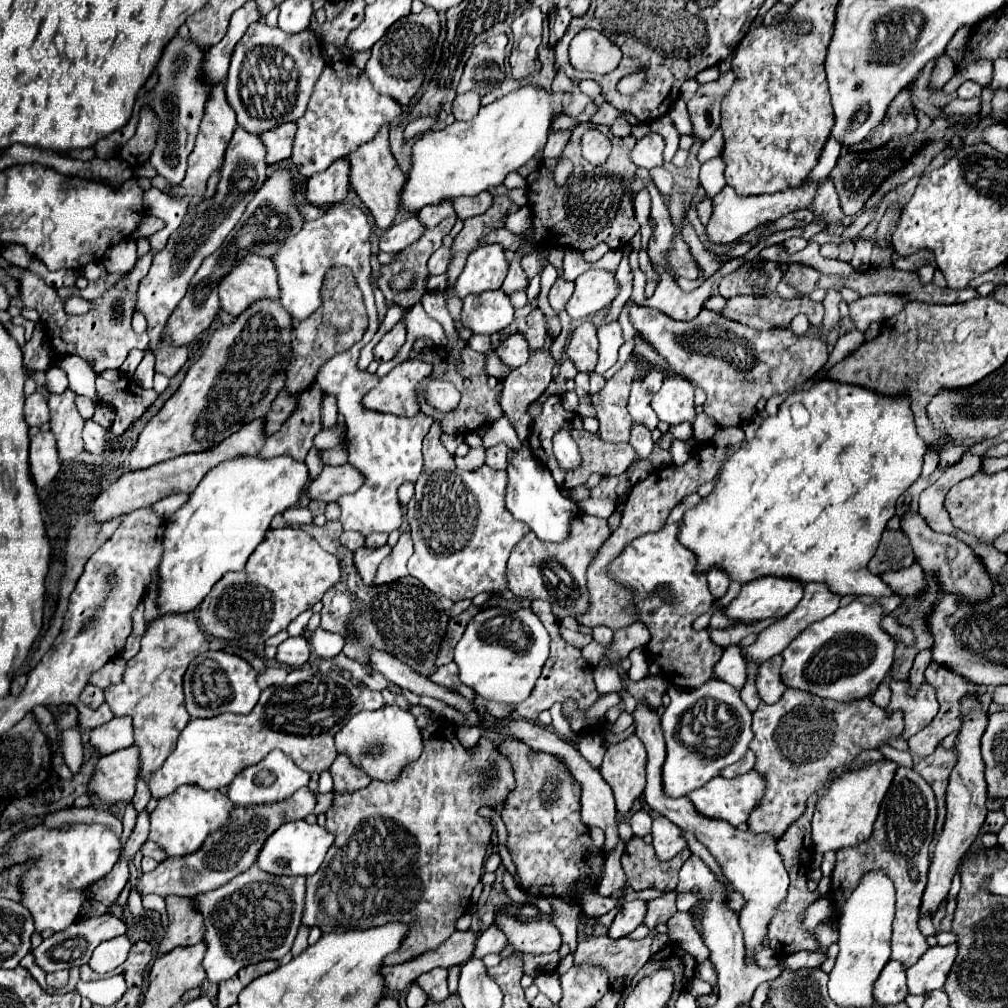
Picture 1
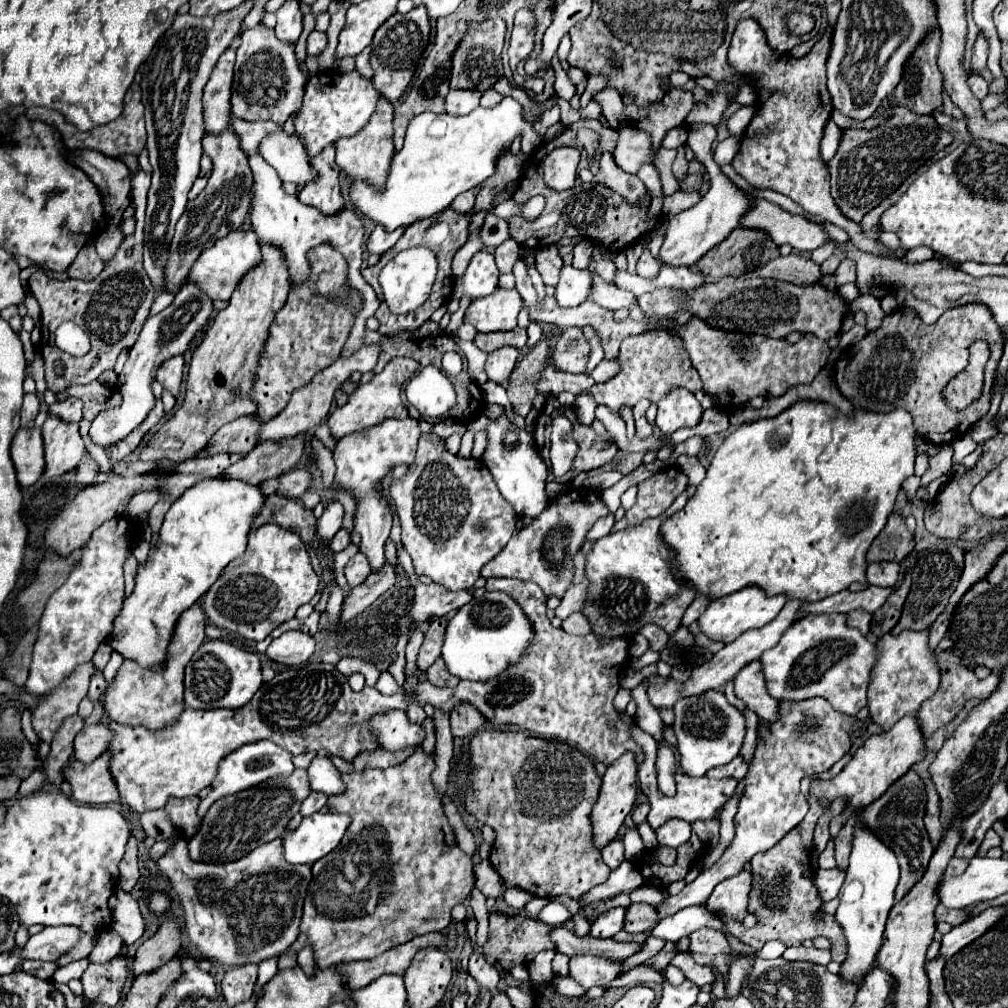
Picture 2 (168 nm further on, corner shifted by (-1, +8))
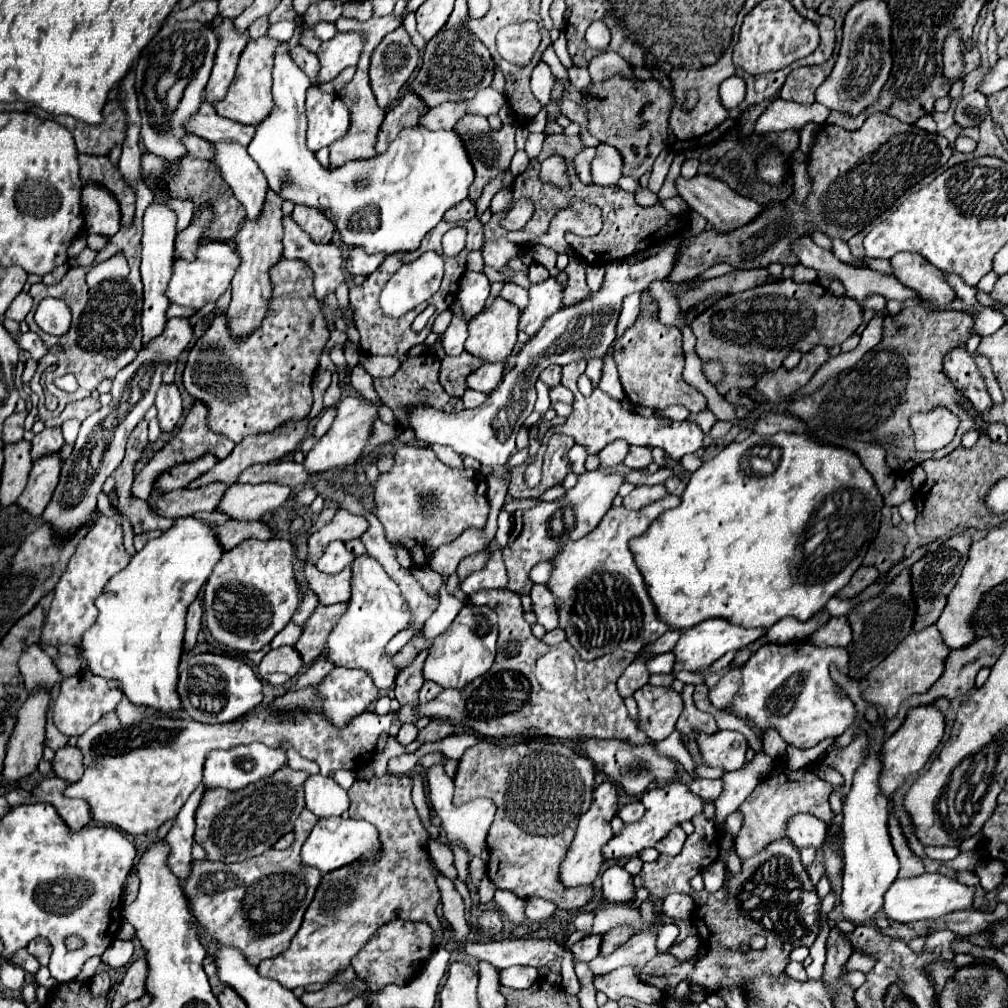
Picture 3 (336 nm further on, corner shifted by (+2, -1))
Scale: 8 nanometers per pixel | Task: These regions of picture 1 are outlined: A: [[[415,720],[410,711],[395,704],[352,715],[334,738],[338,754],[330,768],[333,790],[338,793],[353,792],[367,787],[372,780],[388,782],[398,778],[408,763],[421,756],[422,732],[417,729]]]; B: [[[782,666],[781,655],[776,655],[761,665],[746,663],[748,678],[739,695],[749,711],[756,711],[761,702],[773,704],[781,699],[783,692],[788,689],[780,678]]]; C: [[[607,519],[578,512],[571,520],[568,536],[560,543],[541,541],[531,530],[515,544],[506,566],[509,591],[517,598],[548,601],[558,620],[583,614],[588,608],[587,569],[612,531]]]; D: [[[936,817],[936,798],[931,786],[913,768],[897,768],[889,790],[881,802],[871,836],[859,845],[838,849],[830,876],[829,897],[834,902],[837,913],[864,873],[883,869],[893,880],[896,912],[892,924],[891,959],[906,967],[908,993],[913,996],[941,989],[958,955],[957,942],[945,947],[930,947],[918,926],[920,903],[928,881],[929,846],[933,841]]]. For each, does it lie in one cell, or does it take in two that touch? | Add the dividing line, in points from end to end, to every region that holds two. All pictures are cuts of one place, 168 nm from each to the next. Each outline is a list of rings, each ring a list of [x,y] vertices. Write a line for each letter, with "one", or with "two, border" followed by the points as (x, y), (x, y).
A: two, border (338, 753), (343, 752), (371, 780)
B: two, border (759, 665), (756, 669), (754, 684), (761, 701)
C: one
D: two, border (929, 946), (916, 962), (906, 968)

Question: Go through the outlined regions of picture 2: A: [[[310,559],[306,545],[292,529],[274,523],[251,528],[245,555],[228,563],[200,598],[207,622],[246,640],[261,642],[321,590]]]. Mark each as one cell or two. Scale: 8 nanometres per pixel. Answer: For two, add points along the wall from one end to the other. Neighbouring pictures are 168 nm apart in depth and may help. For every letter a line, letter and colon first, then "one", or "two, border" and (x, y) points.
A: one

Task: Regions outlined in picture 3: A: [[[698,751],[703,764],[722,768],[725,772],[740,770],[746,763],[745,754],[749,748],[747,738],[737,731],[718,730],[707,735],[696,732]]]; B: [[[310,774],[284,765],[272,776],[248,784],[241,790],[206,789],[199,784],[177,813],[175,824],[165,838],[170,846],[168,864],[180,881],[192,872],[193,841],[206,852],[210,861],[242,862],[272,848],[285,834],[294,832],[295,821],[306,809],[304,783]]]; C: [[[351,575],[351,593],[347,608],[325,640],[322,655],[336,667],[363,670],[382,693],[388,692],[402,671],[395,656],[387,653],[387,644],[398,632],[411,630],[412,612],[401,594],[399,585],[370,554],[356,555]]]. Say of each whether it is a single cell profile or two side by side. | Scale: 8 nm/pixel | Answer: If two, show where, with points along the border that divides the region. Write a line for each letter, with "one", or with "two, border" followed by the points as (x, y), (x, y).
A: one
B: two, border (206, 789), (194, 812), (194, 839)
C: one

